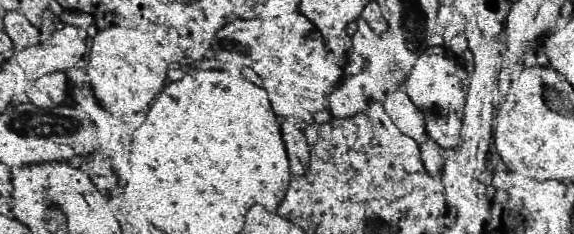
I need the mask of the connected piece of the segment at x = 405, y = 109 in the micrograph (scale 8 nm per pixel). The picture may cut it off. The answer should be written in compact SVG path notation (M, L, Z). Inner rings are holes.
M396 90L390 92L384 100L382 106L386 110L386 114L390 116L392 126L404 134L410 136L414 142L426 142L426 130L424 130L424 116L422 112L412 104L412 100L408 98L408 94L404 90Z

